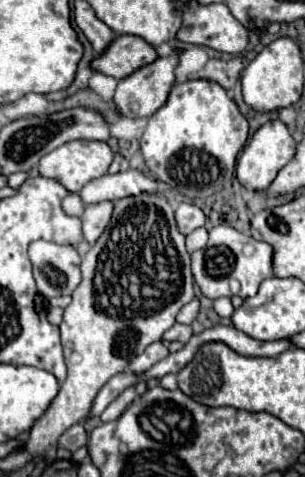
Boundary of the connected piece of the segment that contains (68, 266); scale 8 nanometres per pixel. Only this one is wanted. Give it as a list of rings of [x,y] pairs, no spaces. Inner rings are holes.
[[[31,243],[29,259],[33,263],[33,277],[37,289],[45,297],[71,295],[73,289],[81,283],[81,255],[75,245],[57,245],[57,243]]]

